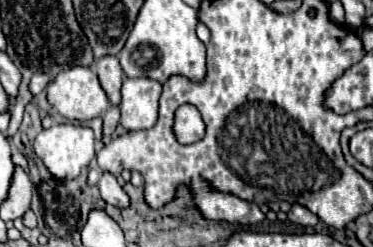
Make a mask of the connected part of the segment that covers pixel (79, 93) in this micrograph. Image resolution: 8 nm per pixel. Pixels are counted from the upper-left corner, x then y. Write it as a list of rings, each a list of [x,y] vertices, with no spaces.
[[[73,66],[59,72],[45,88],[47,102],[69,120],[91,120],[109,106],[99,78],[89,66]]]

